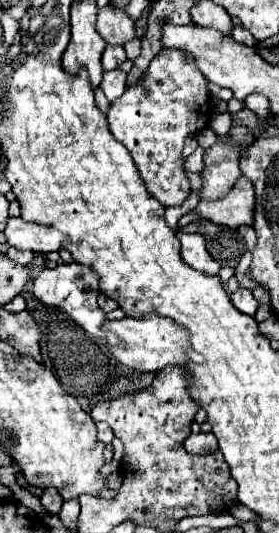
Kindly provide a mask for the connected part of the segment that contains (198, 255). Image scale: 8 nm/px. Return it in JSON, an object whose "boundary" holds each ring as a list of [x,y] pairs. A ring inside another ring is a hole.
{"boundary":[[[178,231],[176,237],[182,243],[180,255],[182,255],[182,261],[186,265],[190,265],[198,271],[204,271],[208,275],[216,275],[220,271],[220,265],[210,257],[210,253],[206,249],[205,239],[201,234]]]}

